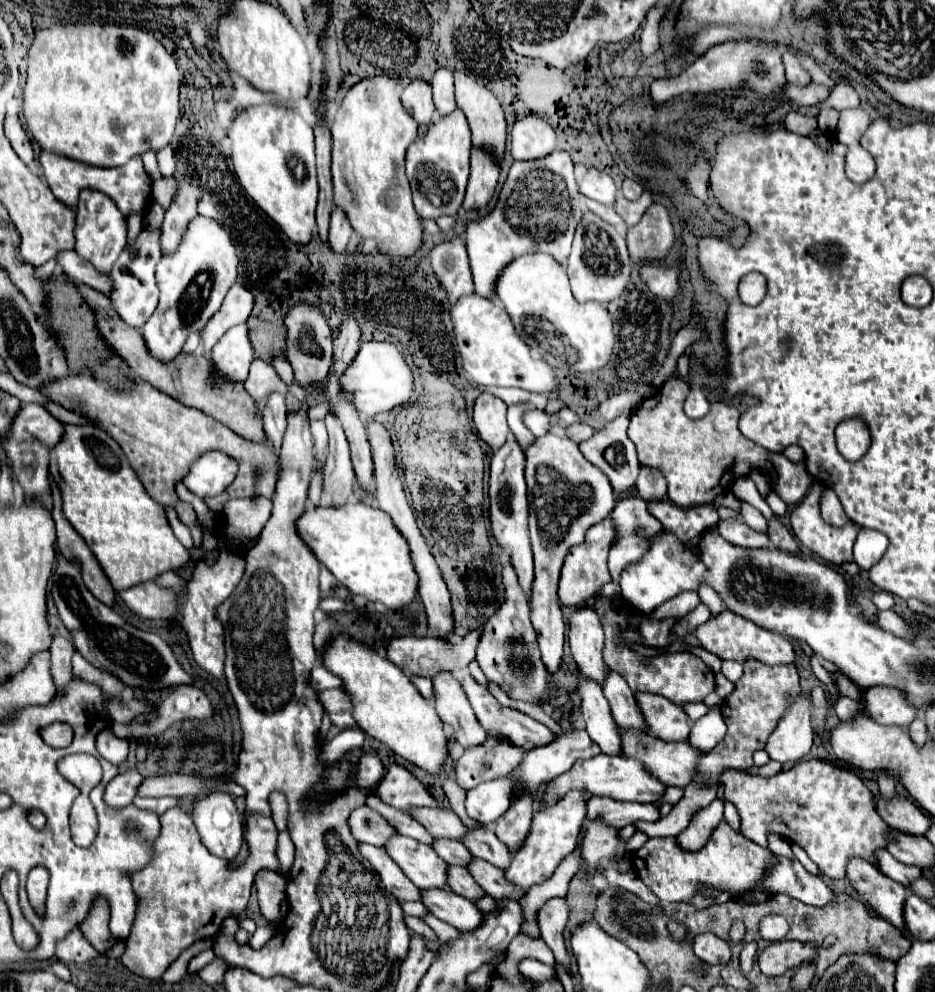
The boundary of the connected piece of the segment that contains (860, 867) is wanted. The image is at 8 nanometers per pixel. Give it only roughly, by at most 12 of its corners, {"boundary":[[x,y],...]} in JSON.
{"boundary":[[861,857],[847,877],[879,917],[903,929],[907,889]]}

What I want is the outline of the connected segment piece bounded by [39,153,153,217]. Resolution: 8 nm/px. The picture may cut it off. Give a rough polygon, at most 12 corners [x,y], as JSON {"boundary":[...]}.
{"boundary":[[41,153],[49,189],[77,211],[79,193],[109,195],[125,217],[145,215],[153,181],[141,157],[101,169]]}

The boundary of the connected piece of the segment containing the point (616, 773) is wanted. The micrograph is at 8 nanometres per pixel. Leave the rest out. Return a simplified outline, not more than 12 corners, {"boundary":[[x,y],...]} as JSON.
{"boundary":[[599,754],[549,781],[543,805],[569,791],[653,803],[665,785],[639,761]]}

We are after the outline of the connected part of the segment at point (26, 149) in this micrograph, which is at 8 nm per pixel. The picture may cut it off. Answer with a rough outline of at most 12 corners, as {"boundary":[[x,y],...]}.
{"boundary":[[19,117],[5,119],[13,151],[25,165],[35,165],[31,141]]}

